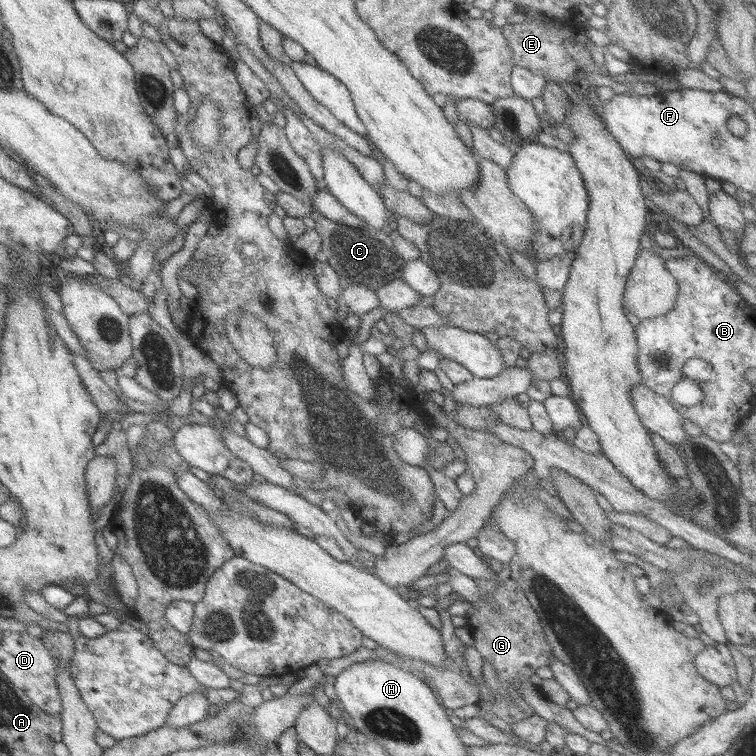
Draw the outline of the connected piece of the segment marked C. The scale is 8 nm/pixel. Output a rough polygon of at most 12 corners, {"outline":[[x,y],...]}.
{"outline":[[315,216],[320,259],[376,291],[401,278],[390,236]]}

